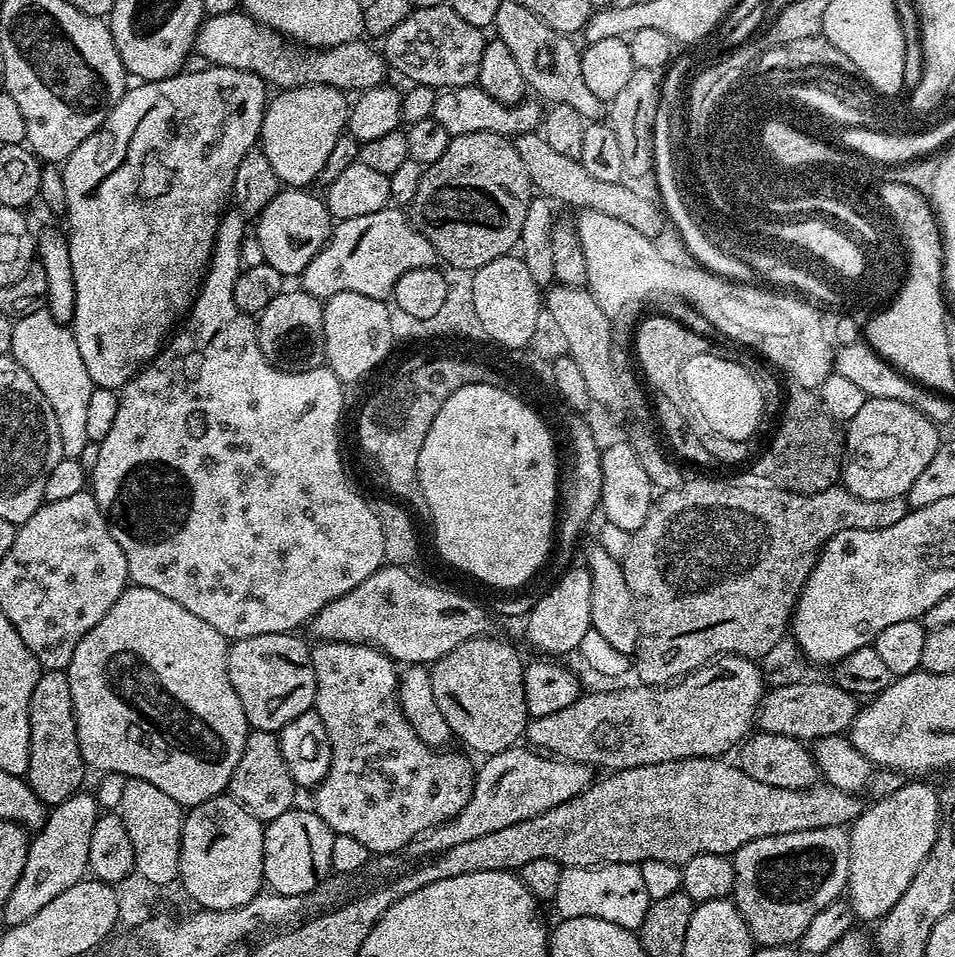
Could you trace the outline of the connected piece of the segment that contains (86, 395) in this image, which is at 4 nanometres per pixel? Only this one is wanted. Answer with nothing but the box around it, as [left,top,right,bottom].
[12,310,93,458]

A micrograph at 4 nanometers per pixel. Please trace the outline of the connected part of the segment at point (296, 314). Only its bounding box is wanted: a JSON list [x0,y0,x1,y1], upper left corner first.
[256,290,325,372]

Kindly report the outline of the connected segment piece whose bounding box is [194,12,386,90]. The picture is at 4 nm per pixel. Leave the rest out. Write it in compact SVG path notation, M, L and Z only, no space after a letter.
M220 12L217 16L209 15L200 25L196 32L194 52L197 57L200 55L204 62L218 68L247 68L250 72L257 72L276 90L301 88L303 84L329 84L341 90L363 90L385 83L386 61L377 49L375 52L370 45L363 44L362 41L363 39L357 38L329 48L310 48L285 38L276 29L260 23L253 15L250 17L244 12Z

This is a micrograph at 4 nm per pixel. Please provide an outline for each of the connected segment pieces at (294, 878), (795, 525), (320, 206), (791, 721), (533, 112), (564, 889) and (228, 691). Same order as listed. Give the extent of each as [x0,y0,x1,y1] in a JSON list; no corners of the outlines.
[[264,806,334,896],[622,476,910,686],[255,187,334,278],[758,679,857,742],[432,84,542,138],[554,864,650,930],[68,586,250,806]]

